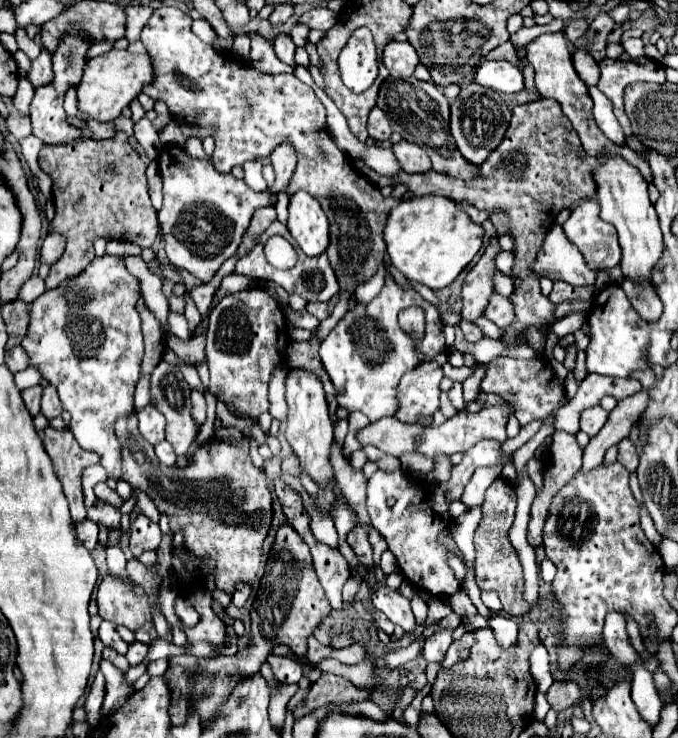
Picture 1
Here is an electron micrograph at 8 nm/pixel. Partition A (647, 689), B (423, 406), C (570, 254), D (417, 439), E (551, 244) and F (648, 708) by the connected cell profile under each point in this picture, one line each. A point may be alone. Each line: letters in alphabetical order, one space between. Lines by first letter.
A F
B
C E
D

